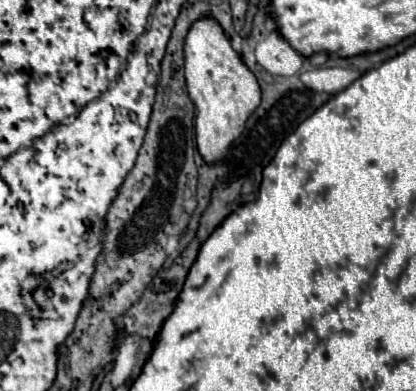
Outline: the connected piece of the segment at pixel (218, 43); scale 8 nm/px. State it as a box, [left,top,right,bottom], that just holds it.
[185,16,261,164]

